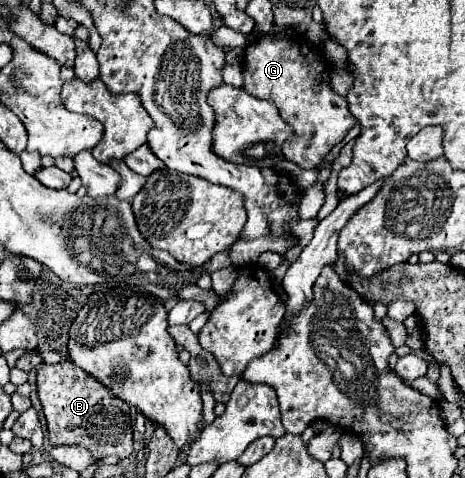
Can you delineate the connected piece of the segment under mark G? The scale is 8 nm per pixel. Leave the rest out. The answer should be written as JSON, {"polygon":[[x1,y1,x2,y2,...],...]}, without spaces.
{"polygon":[[270,38,252,42,244,50,244,62,244,90,256,98,274,102,280,118,294,130,290,142,282,146,284,158,300,164,302,168,316,168,356,124,346,98,332,92,328,70,316,68,314,50,308,48,308,42]]}

